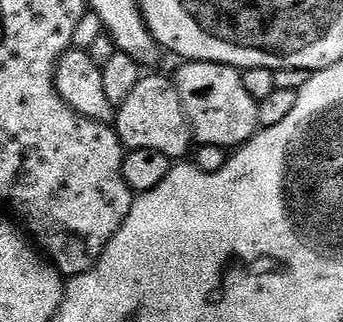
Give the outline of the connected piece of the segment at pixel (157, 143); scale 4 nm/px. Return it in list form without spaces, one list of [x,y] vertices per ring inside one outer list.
[[[147,73],[139,78],[133,93],[125,97],[125,101],[114,112],[113,126],[123,142],[124,148],[154,149],[156,153],[165,153],[173,161],[184,158],[183,155],[192,150],[193,136],[191,126],[185,117],[185,109],[181,105],[181,97],[177,93],[174,82],[159,73]]]

